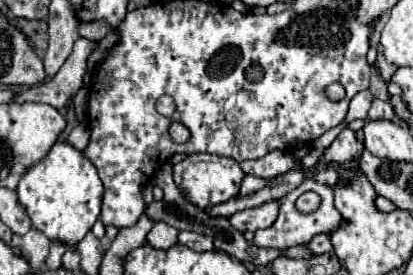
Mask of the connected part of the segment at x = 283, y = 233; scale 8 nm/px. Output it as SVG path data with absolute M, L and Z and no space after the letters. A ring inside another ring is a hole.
M305 180L299 188L295 188L287 196L283 196L279 200L279 204L281 204L279 218L275 220L273 226L255 232L255 238L253 238L253 244L255 246L261 246L261 248L277 248L277 250L293 248L293 246L299 246L299 244L307 244L317 234L329 234L329 232L333 232L333 228L337 228L339 222L341 222L341 214L337 212L335 204L333 204L333 190L329 186L325 186L325 184L315 182L315 180ZM307 190L313 190L313 192L317 192L321 196L321 206L313 214L299 214L295 210L295 200L297 200L297 196L301 196Z

